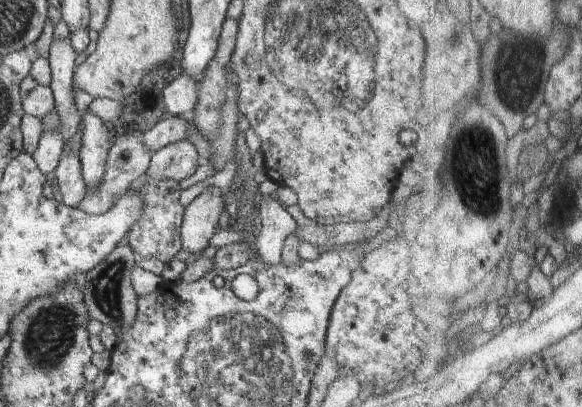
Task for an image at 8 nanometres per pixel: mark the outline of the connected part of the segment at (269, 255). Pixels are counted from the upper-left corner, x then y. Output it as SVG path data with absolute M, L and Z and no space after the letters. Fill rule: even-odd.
M275 194L261 196L259 206L261 234L257 250L266 265L277 265L282 262L284 242L289 234L297 231L299 221L287 212Z

